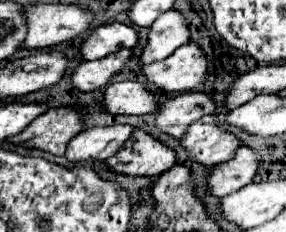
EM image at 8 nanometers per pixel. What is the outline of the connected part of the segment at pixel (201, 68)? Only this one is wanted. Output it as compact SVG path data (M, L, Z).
M190 41L188 45L176 49L164 61L144 65L142 73L168 93L192 91L200 83L204 83L208 75L208 59L202 47Z

